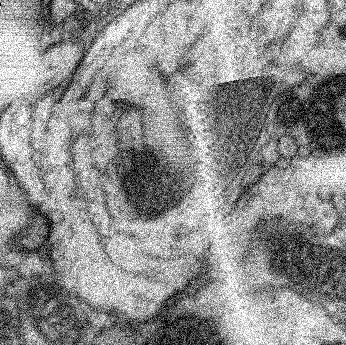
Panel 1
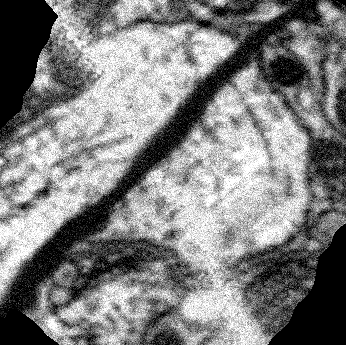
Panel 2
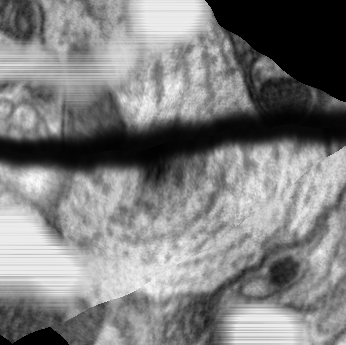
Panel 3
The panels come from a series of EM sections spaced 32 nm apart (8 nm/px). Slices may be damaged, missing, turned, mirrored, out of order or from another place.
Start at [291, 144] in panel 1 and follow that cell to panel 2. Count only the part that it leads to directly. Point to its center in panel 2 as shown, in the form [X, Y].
[65, 274]

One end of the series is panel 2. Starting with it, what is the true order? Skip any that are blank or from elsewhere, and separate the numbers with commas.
2, 3, 1

